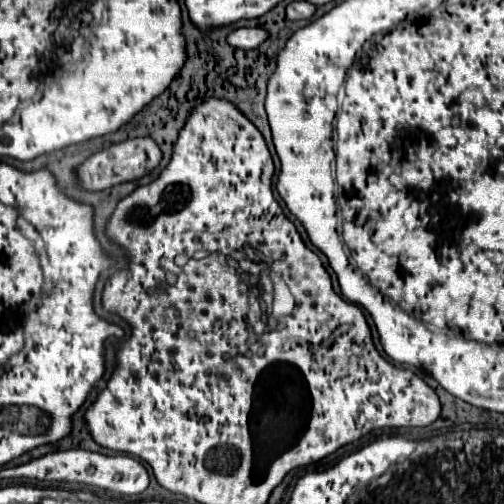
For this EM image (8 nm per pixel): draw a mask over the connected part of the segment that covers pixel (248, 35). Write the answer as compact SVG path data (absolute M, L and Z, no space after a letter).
M242 27L242 29L236 29L236 31L230 33L228 43L234 45L234 47L240 47L240 49L256 49L266 39L268 39L268 31L266 29L260 29L260 27L256 27L256 29Z

